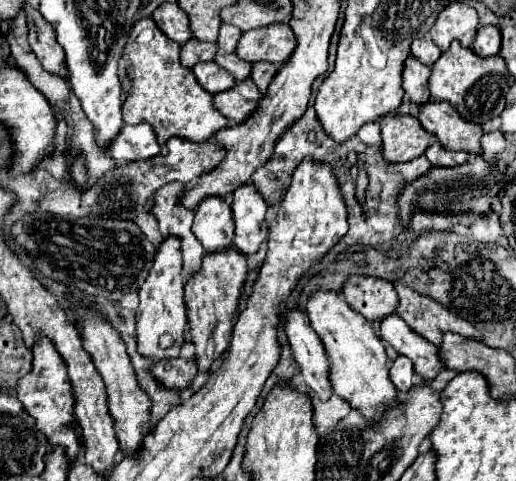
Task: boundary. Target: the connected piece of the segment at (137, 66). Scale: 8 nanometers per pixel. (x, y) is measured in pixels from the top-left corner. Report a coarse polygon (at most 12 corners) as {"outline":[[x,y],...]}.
{"outline":[[152,18],[122,56],[126,124],[206,142],[230,126]]}

